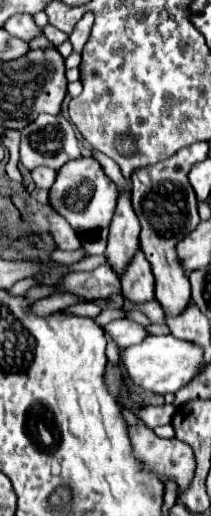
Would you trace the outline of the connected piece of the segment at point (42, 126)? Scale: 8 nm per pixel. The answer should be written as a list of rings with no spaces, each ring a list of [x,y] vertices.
[[[40,115],[36,121],[32,121],[26,129],[22,129],[22,143],[20,143],[20,163],[32,171],[40,165],[50,167],[58,171],[62,165],[66,165],[72,159],[82,157],[80,143],[76,139],[74,127],[70,121],[66,121],[62,115]]]

